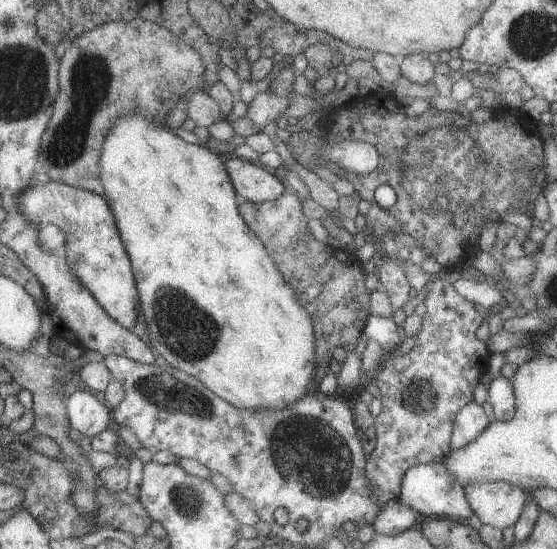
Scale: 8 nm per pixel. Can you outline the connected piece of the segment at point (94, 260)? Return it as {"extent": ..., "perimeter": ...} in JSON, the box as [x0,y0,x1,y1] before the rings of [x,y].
{"extent":[21,179,142,329],"perimeter":[[[45,179],[21,195],[21,211],[30,223],[42,227],[52,223],[65,234],[66,257],[78,279],[118,323],[134,329],[142,315],[141,295],[129,251],[105,196]]]}

